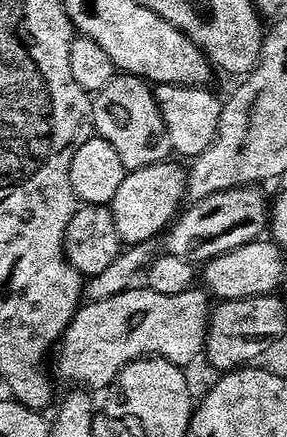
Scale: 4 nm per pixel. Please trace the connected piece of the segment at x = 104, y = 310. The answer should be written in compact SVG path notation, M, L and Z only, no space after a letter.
M131 286L120 294L112 294L112 298L83 303L74 313L57 345L58 376L64 383L70 384L66 386L95 390L94 388L109 389L120 369L144 356L160 356L178 367L187 367L186 364L197 357L199 359L205 351L206 325L210 323L211 307L207 293L198 286L192 286L180 294L156 294L156 290L145 286Z

